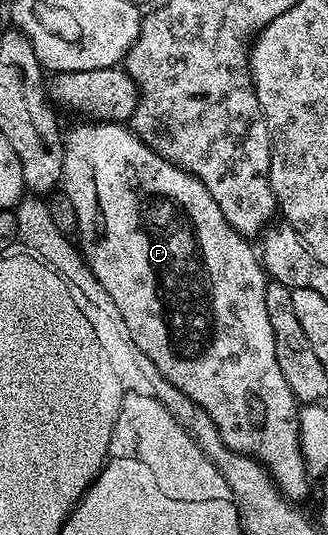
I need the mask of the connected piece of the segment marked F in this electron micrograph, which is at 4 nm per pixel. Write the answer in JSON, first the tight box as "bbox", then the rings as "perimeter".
{"bbox":[61,121,312,504],"perimeter":[[[86,121],[90,123],[78,123],[71,131],[67,130],[64,135],[64,165],[62,166],[61,190],[72,201],[72,209],[76,209],[76,221],[78,222],[77,242],[80,244],[80,254],[86,261],[86,266],[94,275],[96,281],[116,301],[120,309],[120,317],[124,317],[124,325],[128,325],[128,333],[132,333],[132,341],[144,353],[156,369],[180,393],[192,397],[208,417],[220,429],[220,437],[224,437],[224,445],[241,455],[250,455],[258,460],[267,471],[270,472],[271,479],[278,486],[278,492],[291,503],[301,504],[301,499],[310,491],[312,476],[306,470],[306,458],[302,455],[302,430],[298,424],[298,413],[300,404],[298,399],[288,389],[288,381],[284,381],[284,373],[280,373],[280,365],[276,361],[276,337],[272,337],[272,324],[268,322],[268,309],[264,306],[264,293],[268,276],[260,262],[260,255],[257,250],[249,247],[247,236],[236,233],[232,225],[220,213],[220,205],[212,201],[212,193],[204,189],[204,185],[199,179],[192,177],[187,171],[180,170],[176,165],[172,165],[164,157],[152,150],[140,137],[134,134],[129,126],[118,121]]]}

